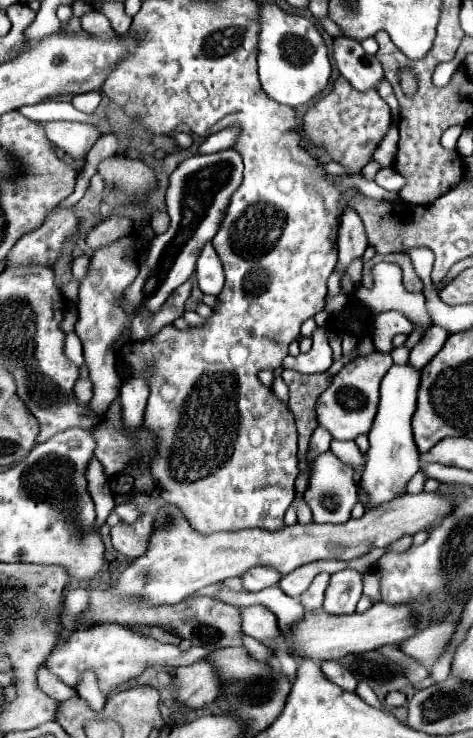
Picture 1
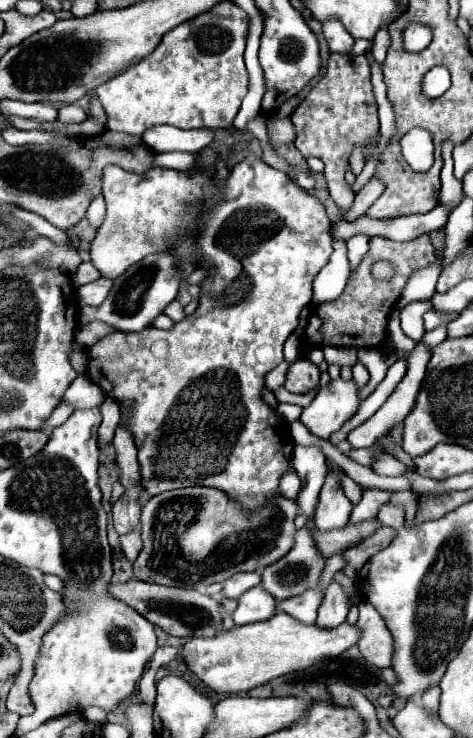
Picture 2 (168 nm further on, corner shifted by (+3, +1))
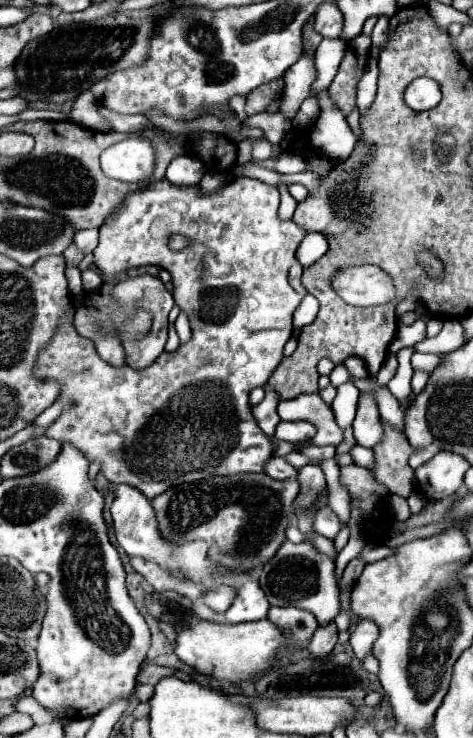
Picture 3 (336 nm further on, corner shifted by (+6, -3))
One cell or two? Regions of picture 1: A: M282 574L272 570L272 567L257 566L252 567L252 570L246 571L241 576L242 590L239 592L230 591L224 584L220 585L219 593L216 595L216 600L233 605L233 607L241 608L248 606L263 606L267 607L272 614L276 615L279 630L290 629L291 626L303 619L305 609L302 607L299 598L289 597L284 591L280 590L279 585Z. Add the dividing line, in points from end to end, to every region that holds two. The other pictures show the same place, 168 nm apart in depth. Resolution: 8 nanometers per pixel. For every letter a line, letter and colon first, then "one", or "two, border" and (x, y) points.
A: two, border (276, 584), (253, 592), (242, 590)

